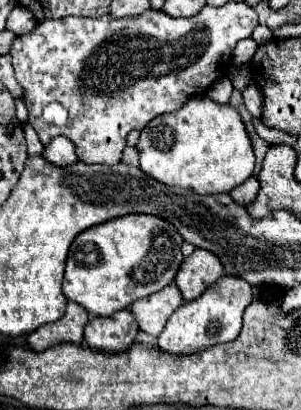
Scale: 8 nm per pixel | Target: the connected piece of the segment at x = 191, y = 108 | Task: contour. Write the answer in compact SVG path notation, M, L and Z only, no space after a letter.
M208 96L190 98L180 110L148 122L140 132L136 150L144 174L166 186L186 188L196 194L230 192L254 172L252 142L238 110L220 106Z

